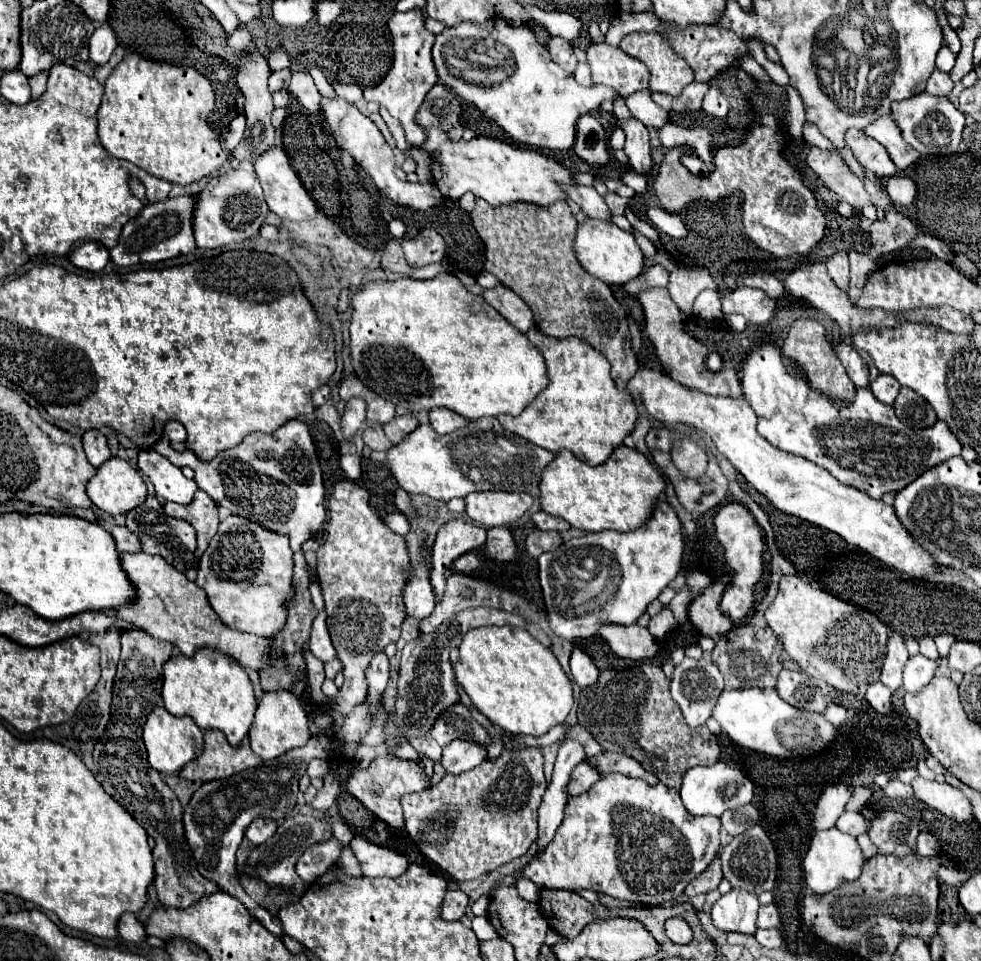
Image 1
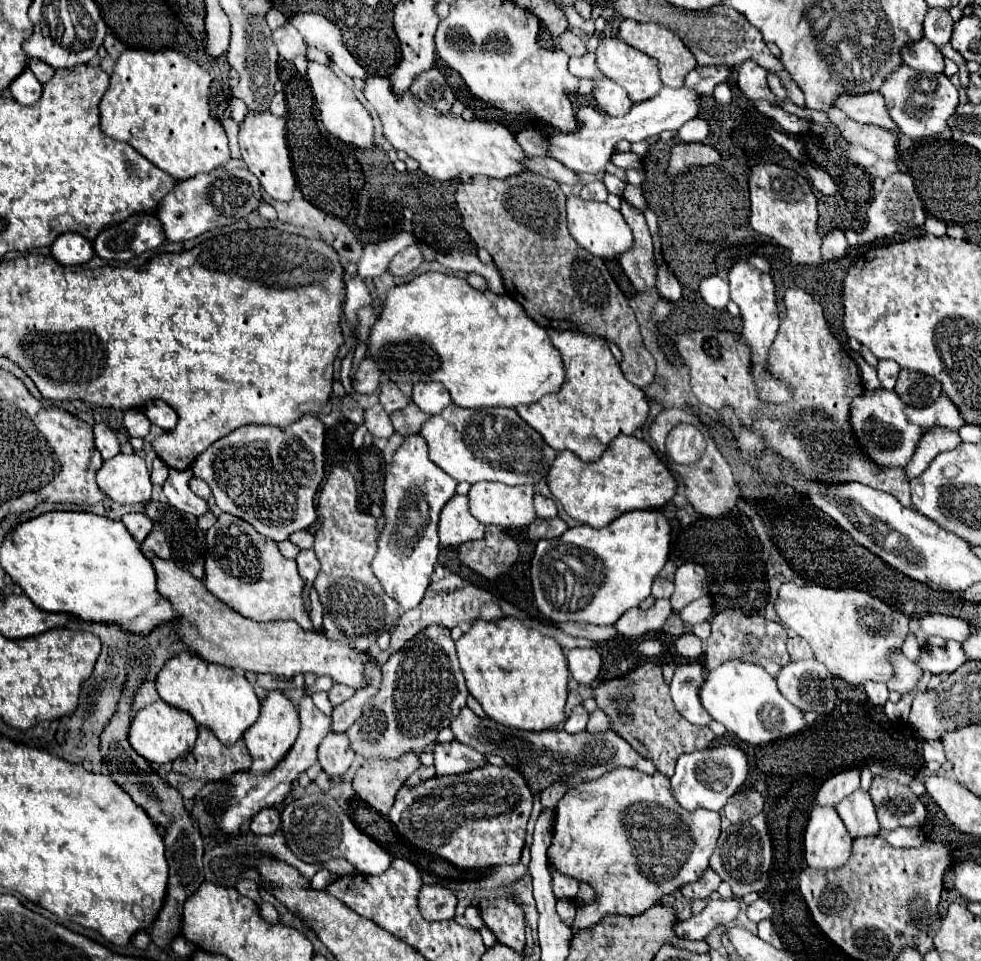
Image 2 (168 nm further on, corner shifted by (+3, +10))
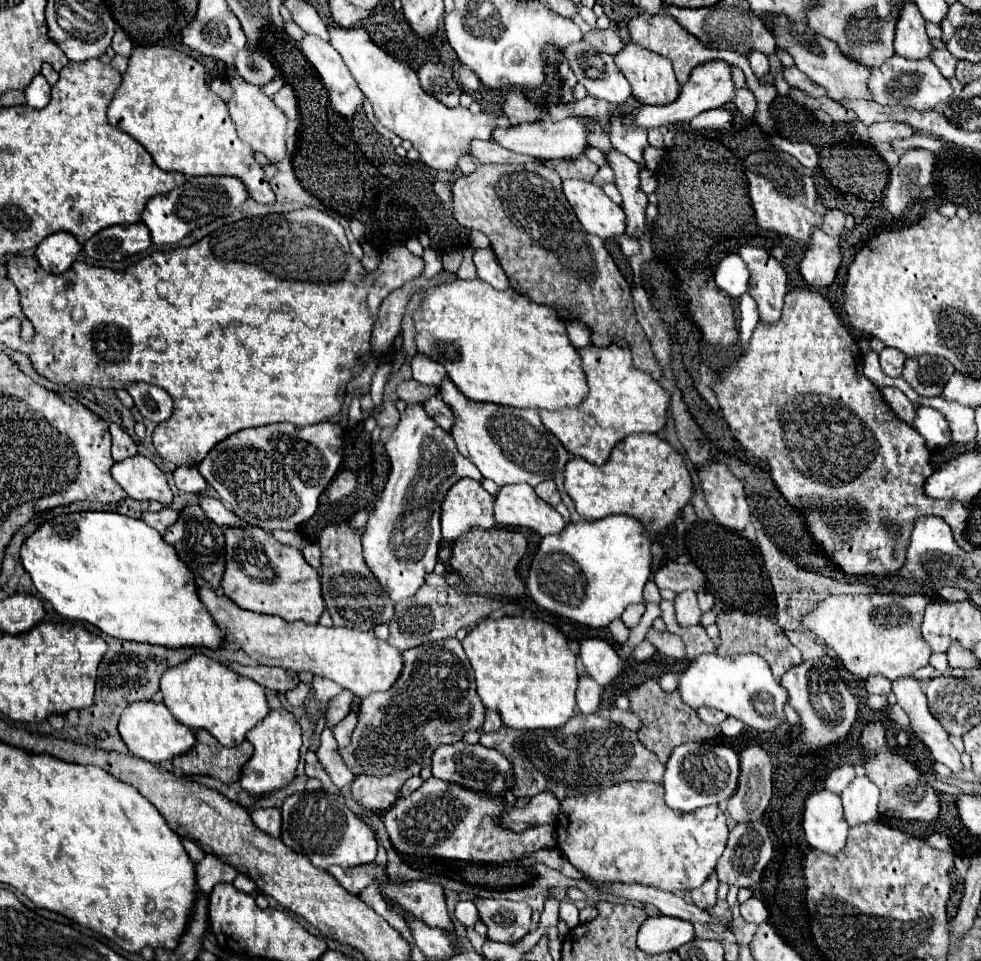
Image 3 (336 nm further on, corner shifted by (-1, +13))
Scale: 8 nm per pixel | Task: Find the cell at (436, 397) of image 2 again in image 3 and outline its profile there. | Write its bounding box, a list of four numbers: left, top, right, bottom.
[411,354,447,388]

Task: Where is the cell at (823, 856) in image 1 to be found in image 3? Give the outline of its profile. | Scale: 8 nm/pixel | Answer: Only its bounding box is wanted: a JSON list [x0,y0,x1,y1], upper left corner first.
[803,790,849,856]

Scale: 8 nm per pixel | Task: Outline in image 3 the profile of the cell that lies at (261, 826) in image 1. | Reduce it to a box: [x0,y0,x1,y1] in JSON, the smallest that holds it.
[251,808,281,838]

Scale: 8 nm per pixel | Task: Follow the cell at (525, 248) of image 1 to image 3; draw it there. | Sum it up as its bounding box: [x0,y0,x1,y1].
[453,164,661,380]

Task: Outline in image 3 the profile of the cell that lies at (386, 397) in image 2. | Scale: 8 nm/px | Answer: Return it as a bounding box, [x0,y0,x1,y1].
[397,380,437,404]

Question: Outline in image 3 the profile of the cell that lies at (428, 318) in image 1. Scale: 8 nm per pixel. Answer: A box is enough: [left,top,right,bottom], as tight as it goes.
[413,280,587,410]

